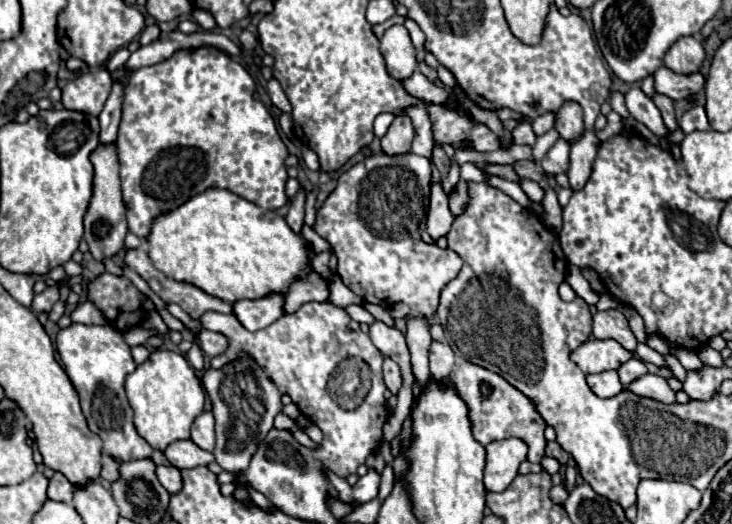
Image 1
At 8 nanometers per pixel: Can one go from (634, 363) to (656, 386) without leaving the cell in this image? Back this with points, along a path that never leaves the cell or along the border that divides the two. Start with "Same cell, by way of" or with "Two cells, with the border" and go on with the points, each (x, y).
Two cells, with the border (624, 387), (629, 386), (629, 384), (632, 384), (635, 380), (637, 380), (637, 378), (641, 378), (641, 376), (645, 376), (645, 374), (648, 373)

